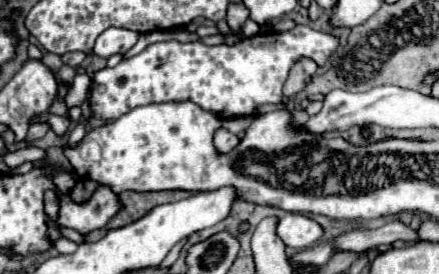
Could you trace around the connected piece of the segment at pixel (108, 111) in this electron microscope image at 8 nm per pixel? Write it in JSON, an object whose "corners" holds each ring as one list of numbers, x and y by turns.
{"corners":[[295,25,285,33,259,33,235,45,209,47,203,43,179,41,153,43,139,55,123,59,117,67,95,71,89,99,91,115,111,123,133,107,169,101,193,101,221,119,257,115,261,105,277,105,283,101,281,89,295,61,309,57,323,67,337,47,337,35,321,33,307,25]]}

